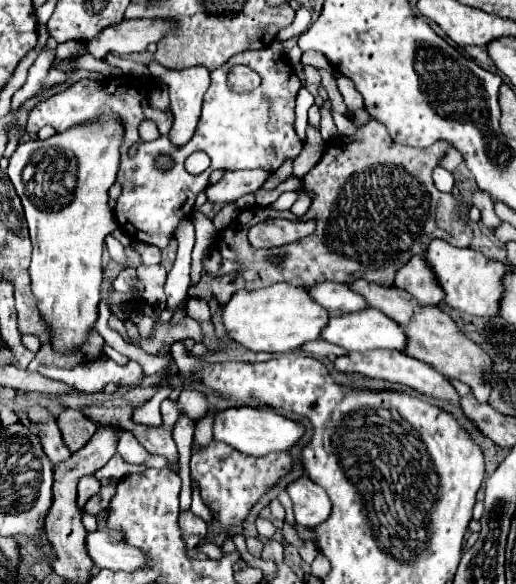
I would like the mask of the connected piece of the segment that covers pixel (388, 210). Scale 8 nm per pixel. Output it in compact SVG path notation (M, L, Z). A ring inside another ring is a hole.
M354 118L350 120L354 122L356 132L344 140L330 142L320 162L302 178L304 192L312 196L312 204L302 218L318 220L314 234L276 250L256 250L246 238L250 226L274 216L294 220L294 214L290 210L274 210L258 204L254 210L240 210L236 220L218 232L216 238L220 240L216 240L216 248L220 250L222 258L240 262L242 274L210 276L206 270L202 270L200 282L188 288L192 298L210 292L220 304L224 304L234 290L258 290L278 282L290 286L310 286L324 280L350 284L356 278L364 278L380 286L392 286L396 270L412 256L422 254L432 238L442 238L460 248L472 244L474 232L466 220L456 218L456 234L436 226L436 206L442 192L436 190L432 182L432 170L440 166L440 160L446 156L452 144L442 140L428 150L416 150L392 142L388 128L376 118L370 118L366 124L358 124ZM270 256L280 256L282 260L270 262Z

